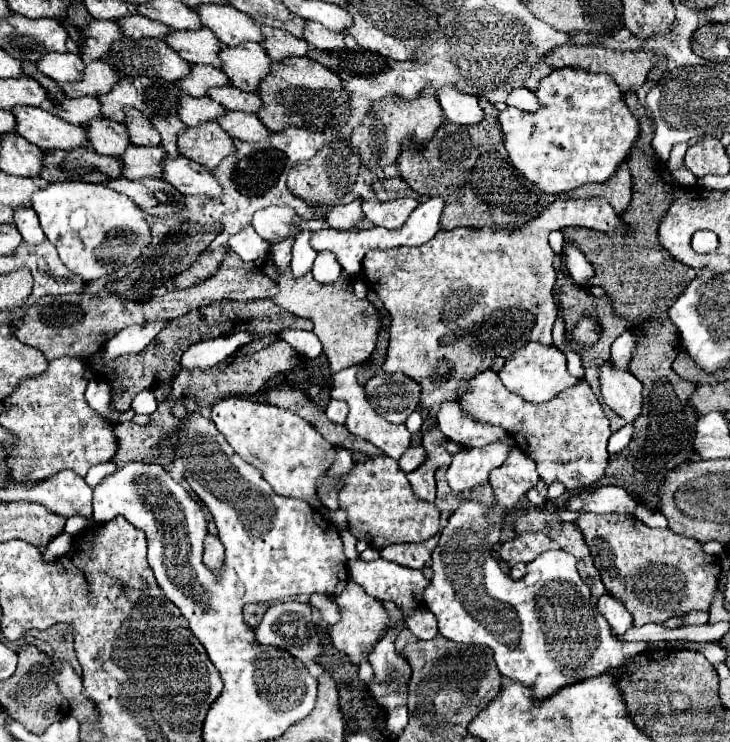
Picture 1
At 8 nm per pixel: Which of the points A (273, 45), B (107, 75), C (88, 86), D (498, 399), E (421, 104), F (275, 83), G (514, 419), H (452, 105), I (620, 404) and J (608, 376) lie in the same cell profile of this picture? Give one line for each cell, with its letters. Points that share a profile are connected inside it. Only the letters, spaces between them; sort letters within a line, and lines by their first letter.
A
B C
D G
E
F
H
I J

